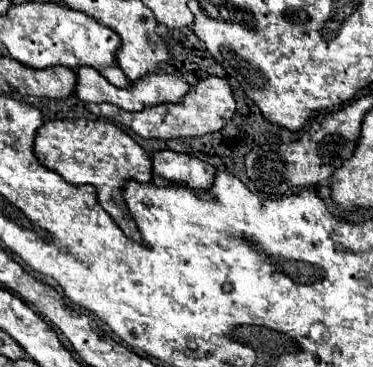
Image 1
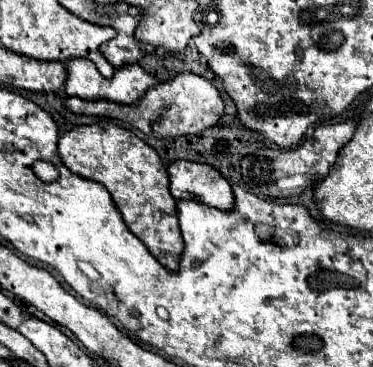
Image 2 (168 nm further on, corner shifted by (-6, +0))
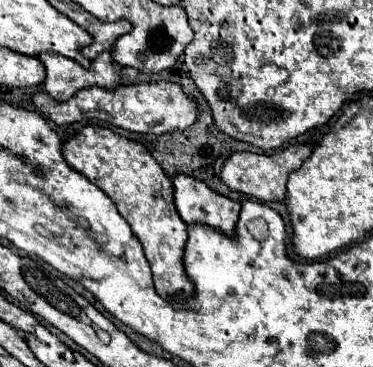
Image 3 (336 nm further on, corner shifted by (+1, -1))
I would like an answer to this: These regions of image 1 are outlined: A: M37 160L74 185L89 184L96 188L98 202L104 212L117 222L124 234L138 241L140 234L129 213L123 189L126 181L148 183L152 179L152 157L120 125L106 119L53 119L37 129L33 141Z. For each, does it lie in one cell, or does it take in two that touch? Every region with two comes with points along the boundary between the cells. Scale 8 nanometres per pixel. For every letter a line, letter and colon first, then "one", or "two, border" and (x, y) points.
A: one

